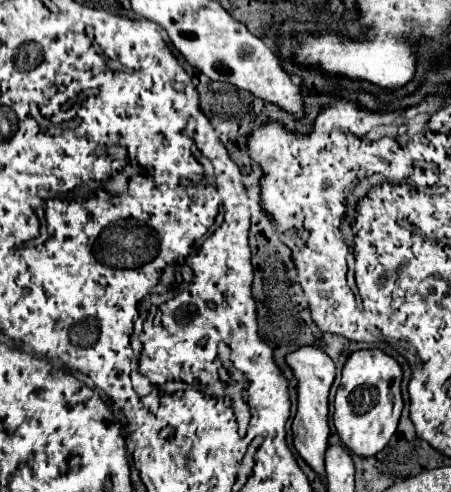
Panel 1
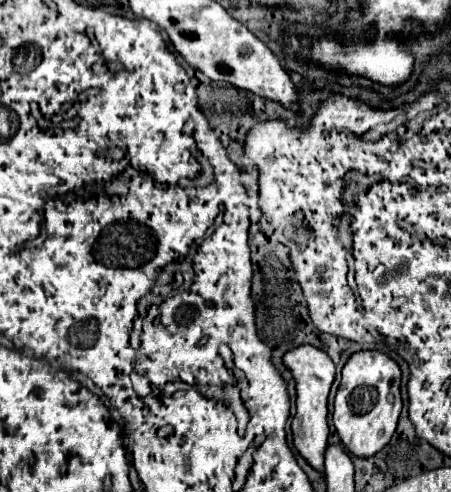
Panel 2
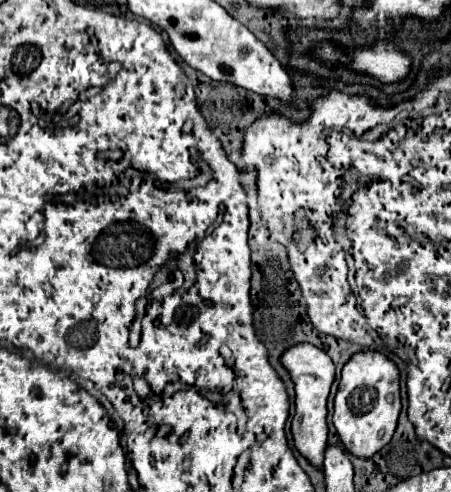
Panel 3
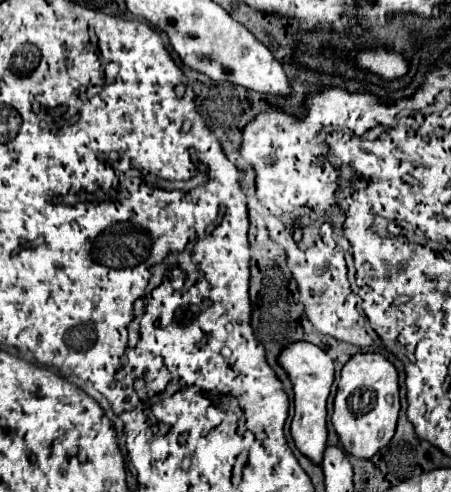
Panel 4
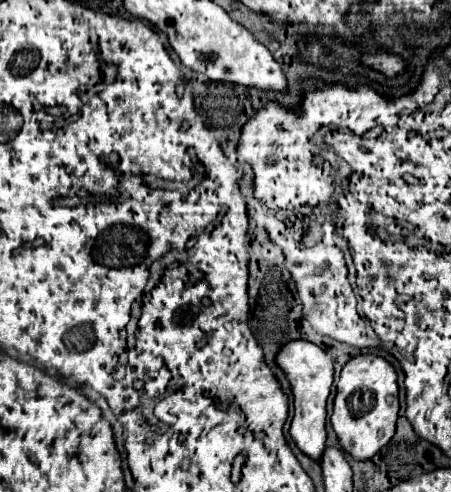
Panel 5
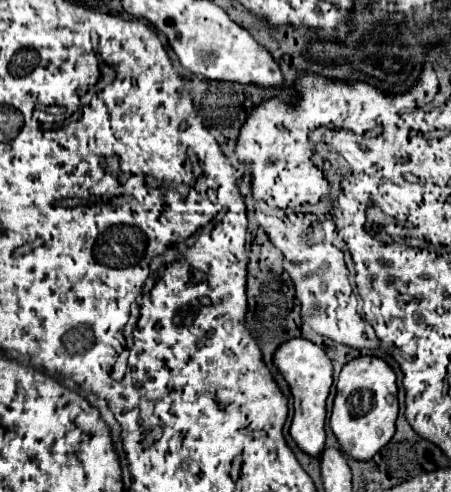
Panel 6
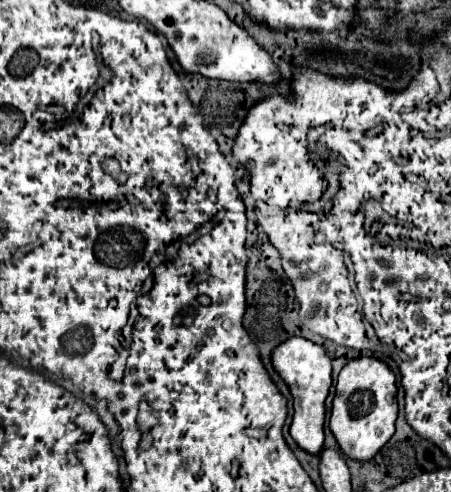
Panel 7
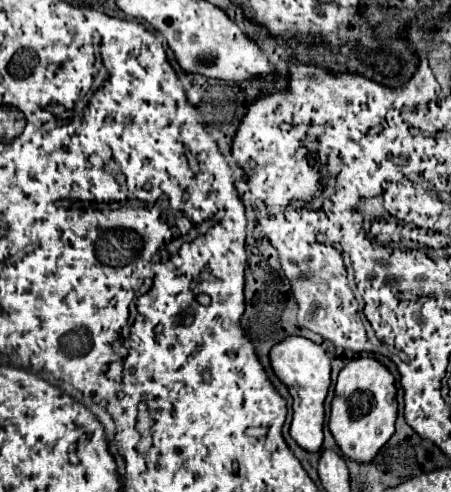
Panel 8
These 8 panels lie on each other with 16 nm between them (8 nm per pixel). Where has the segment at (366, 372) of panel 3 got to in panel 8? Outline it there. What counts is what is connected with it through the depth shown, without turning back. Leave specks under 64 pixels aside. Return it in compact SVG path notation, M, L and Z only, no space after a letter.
M356 358L340 370L330 404L328 428L346 458L356 462L372 462L380 448L394 434L396 416L398 404L394 376L380 362L372 358Z

